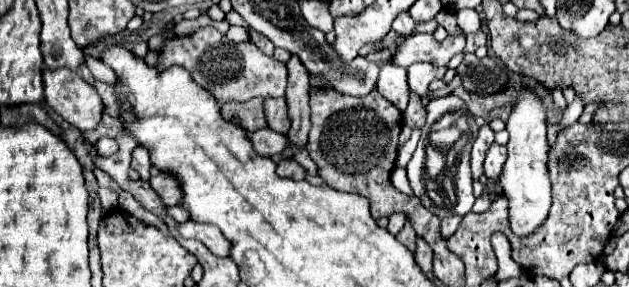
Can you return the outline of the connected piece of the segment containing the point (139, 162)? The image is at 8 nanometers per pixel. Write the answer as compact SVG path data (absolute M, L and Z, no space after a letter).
M137 146L137 150L133 152L133 160L131 160L131 168L135 168L145 182L149 182L149 168L151 168L151 160L149 160L149 152L143 146Z

